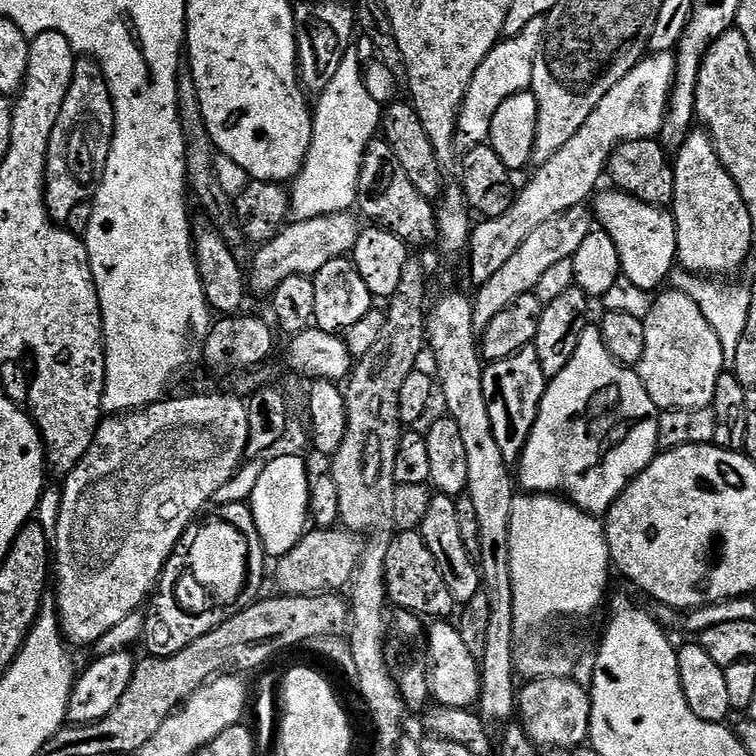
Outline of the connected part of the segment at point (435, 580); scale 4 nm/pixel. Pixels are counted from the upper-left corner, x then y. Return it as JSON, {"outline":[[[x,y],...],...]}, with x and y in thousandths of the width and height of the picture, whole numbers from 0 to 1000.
{"outline":[[[554,702],[529,704],[520,708],[511,733],[511,765],[513,788],[520,800],[524,799],[540,812],[557,817],[593,817],[606,800],[601,786],[595,786],[590,775],[590,765],[585,765],[585,754],[579,754],[579,743],[574,743],[574,733],[569,733],[569,722],[563,722]]]}

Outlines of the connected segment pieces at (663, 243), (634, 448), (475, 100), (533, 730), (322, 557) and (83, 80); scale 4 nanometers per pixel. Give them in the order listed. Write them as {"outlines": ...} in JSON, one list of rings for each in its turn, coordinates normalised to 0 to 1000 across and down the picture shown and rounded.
{"outlines":[[[[819,251],[803,253],[795,253],[787,261],[787,295],[812,315],[824,364],[844,368],[848,377],[857,378],[862,365],[877,362],[878,344],[894,344],[894,290],[888,279],[860,272],[833,257]]],[[[792,433],[774,434],[749,489],[724,504],[706,569],[701,569],[701,579],[685,610],[687,644],[698,653],[739,653],[772,677],[798,684],[831,639],[849,627],[870,601],[869,549],[868,533],[860,521],[854,521],[845,491],[829,481],[819,481],[810,472],[807,463],[802,463],[802,452],[796,452]]],[[[708,26],[696,33],[690,45],[663,52],[661,57],[651,62],[648,71],[643,71],[638,87],[632,87],[616,119],[608,153],[603,157],[603,189],[610,197],[618,198],[642,189],[648,177],[648,161],[653,161],[659,140],[664,140],[669,130],[680,130],[680,124],[702,118],[706,82],[718,53],[720,26]]],[[[717,894],[694,906],[685,915],[685,952],[712,991],[761,992],[778,979],[783,923],[774,906],[771,910],[762,897],[750,894]]],[[[448,697],[405,702],[382,731],[364,742],[369,782],[378,788],[421,788],[459,779],[476,747],[481,722],[483,716],[471,705]]],[[[120,77],[102,78],[93,119],[87,119],[87,135],[82,135],[82,151],[77,151],[71,177],[66,177],[61,209],[58,266],[69,291],[89,294],[98,272],[126,259],[127,247],[138,234],[140,209],[146,209],[152,165],[148,126],[132,86]]]]}

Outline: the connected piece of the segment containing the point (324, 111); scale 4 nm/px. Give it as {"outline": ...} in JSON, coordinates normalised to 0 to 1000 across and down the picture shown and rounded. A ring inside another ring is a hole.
{"outline":[[[460,63],[440,107],[419,128],[410,196],[401,224],[388,238],[382,253],[382,287],[389,294],[460,280],[470,274],[479,209],[505,164],[505,140],[485,122],[480,94],[471,63]]]}

